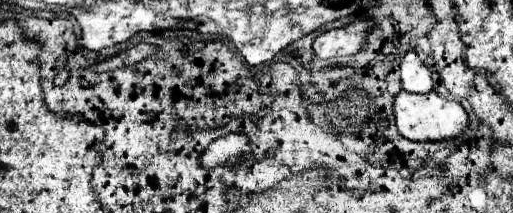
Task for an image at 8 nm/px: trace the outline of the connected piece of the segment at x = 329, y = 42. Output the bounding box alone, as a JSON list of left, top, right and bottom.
[314,20,370,58]

